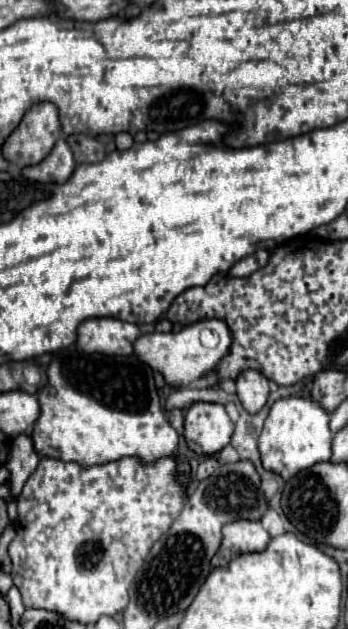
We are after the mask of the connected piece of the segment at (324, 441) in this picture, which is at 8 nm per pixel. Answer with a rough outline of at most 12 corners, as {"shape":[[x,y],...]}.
{"shape":[[309,398],[273,404],[259,436],[283,480],[331,458],[329,414]]}

